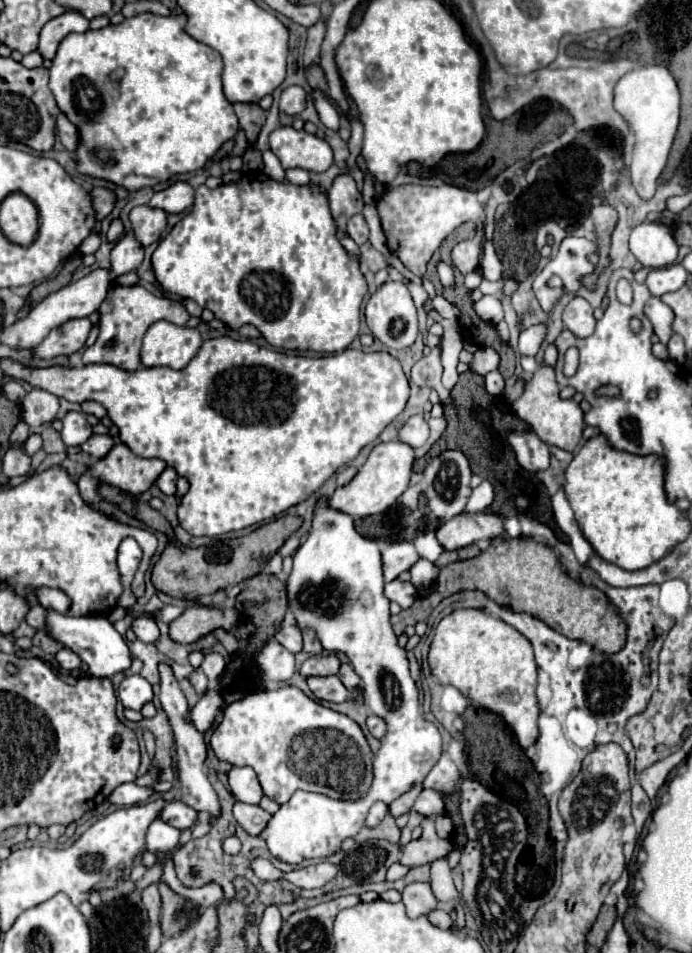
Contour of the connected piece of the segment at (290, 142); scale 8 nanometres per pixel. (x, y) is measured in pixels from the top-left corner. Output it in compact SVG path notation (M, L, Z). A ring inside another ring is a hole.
M290 125L278 127L270 133L270 149L280 159L284 169L300 167L322 173L334 165L332 149L324 139L306 133L304 129L296 131Z

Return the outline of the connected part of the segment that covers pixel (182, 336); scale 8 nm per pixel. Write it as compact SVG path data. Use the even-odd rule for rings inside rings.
M156 321L144 335L142 363L144 367L182 369L196 357L200 345L202 337L198 329Z

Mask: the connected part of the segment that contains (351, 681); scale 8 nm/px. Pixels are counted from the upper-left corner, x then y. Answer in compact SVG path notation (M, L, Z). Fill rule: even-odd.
M348 663L340 665L338 677L340 677L340 681L342 681L342 683L344 683L348 689L354 689L354 687L358 687L358 683L360 683L360 677L354 673L354 669L352 669Z

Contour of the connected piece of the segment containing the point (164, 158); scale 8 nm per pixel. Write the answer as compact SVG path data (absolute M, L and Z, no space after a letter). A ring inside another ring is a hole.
M140 13L132 19L124 19L120 25L108 25L104 29L98 31L84 31L84 33L70 33L62 39L58 53L52 61L50 67L50 89L56 97L58 107L62 109L62 113L76 123L76 127L80 129L80 145L76 149L76 169L78 173L84 175L92 175L92 177L100 177L106 181L112 181L116 185L122 185L130 191L140 189L140 187L152 187L156 183L164 183L168 181L172 175L176 173L190 173L196 171L200 167L206 165L206 161L212 159L212 155L220 149L220 145L224 141L228 141L230 137L236 135L238 131L238 117L232 111L230 101L224 97L222 91L222 57L218 51L214 51L212 47L198 43L196 39L192 39L186 33L186 17L184 15L168 15L168 17L156 17L152 13Z

